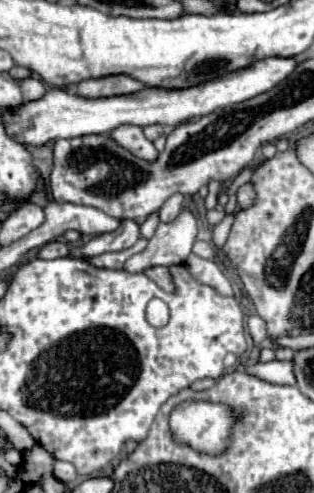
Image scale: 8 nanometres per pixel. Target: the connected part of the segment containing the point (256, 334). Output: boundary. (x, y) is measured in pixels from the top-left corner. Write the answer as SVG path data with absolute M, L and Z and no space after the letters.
M251 315L247 319L247 327L249 327L249 333L253 337L253 341L259 345L263 339L267 339L267 325L265 321L259 317L259 315Z

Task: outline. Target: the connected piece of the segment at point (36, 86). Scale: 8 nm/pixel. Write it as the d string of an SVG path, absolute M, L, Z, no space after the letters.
M25 79L21 83L21 91L23 91L23 99L25 101L33 101L33 99L43 97L43 93L47 91L47 87L39 79Z

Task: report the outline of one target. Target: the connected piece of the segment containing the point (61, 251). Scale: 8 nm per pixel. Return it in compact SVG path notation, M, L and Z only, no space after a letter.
M49 241L37 253L39 259L57 259L57 257L67 257L67 255L69 255L69 245L65 241Z

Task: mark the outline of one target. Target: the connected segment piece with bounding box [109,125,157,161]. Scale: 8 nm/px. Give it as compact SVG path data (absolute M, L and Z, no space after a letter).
M121 125L117 129L113 129L109 133L109 137L123 149L131 151L133 155L137 155L139 159L147 159L147 161L153 161L157 157L157 149L153 147L151 141L147 141L143 137L143 131L141 127L137 125Z

